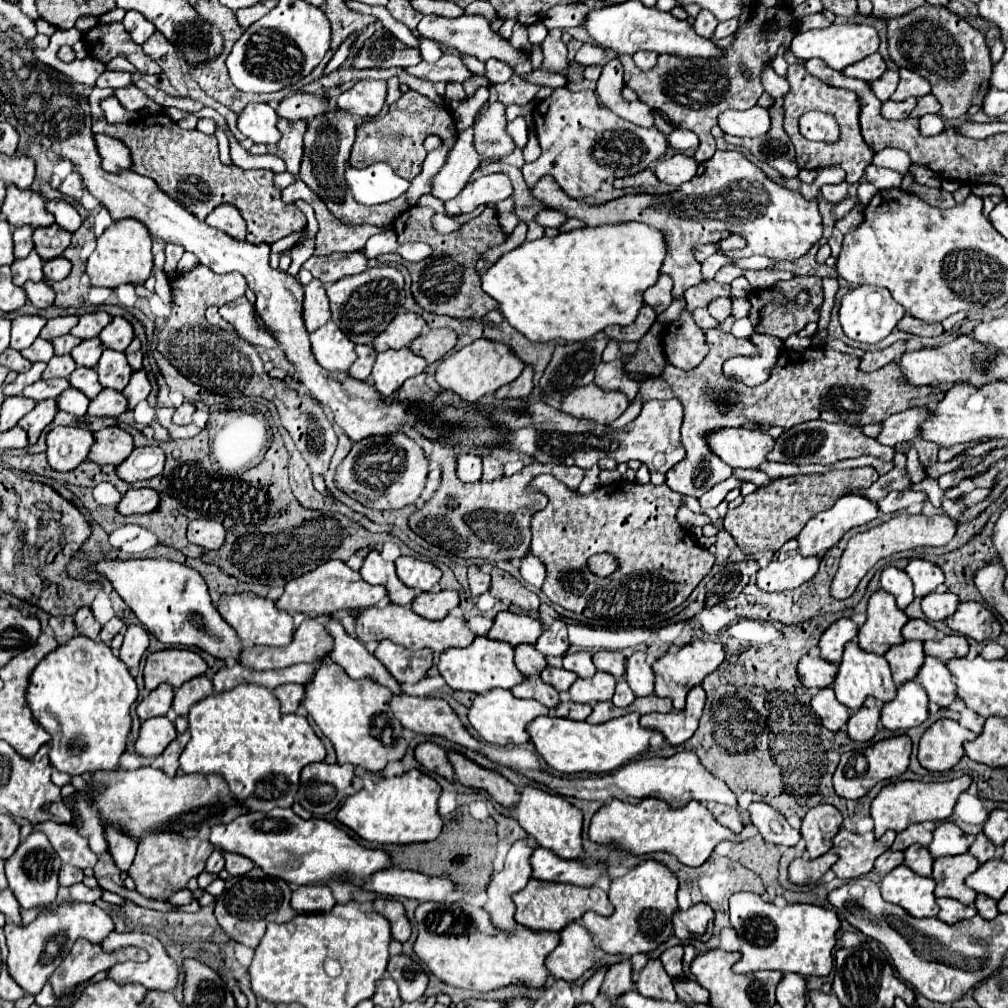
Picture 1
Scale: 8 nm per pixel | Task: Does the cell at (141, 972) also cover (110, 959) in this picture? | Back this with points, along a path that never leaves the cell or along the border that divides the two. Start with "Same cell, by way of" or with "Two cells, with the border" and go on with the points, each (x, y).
Two cells, with the border (148, 954), (149, 959), (146, 962), (126, 961), (114, 965), (111, 969), (108, 969), (106, 971)

